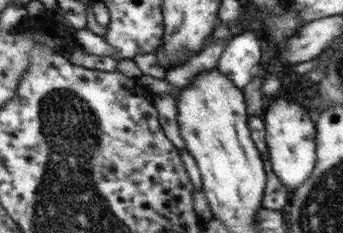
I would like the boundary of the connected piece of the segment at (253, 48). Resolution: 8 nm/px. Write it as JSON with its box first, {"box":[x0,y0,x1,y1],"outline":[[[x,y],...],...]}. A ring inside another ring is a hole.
{"box":[217,31,260,89],"outline":[[[252,31],[232,37],[224,48],[217,69],[242,89],[252,82],[252,69],[260,63],[260,41]]]}

